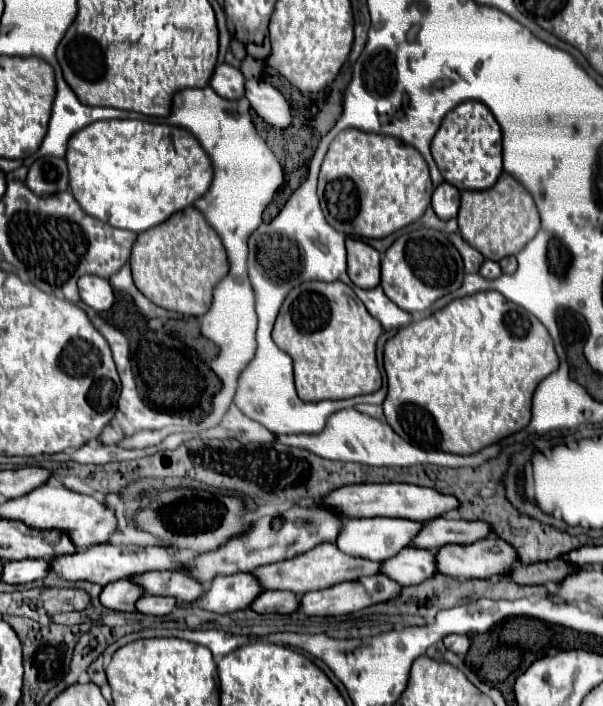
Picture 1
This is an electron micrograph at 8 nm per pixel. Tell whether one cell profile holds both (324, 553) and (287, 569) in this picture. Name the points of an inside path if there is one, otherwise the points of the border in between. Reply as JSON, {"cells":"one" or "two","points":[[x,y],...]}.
{"cells":"one","points":[[304,560]]}

